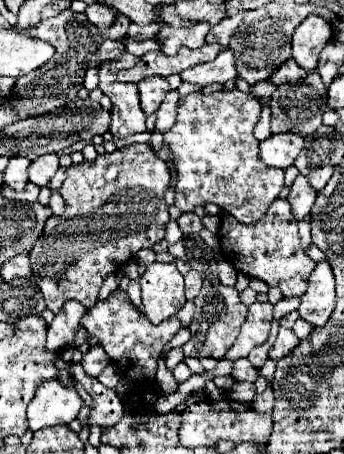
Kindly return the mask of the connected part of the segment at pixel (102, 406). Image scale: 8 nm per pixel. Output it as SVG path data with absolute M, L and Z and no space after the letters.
M71 364L71 372L75 376L75 380L89 392L89 396L95 400L95 408L89 414L89 424L97 424L101 428L105 426L113 426L117 424L123 416L125 416L125 408L121 398L117 396L115 390L103 386L97 378L87 376L87 372L83 372L83 366Z

